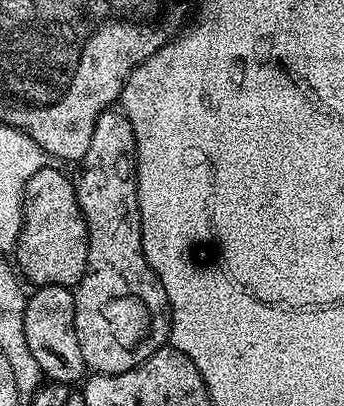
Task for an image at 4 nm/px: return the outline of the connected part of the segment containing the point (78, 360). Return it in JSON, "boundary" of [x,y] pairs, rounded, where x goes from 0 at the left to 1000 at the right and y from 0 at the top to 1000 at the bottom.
{"boundary":[[[128,704],[102,707],[84,722],[70,764],[70,833],[81,842],[81,862],[93,862],[93,882],[105,882],[113,919],[137,938],[215,951],[253,924],[244,872],[233,872],[233,842],[221,833],[215,719],[206,712]]]}

